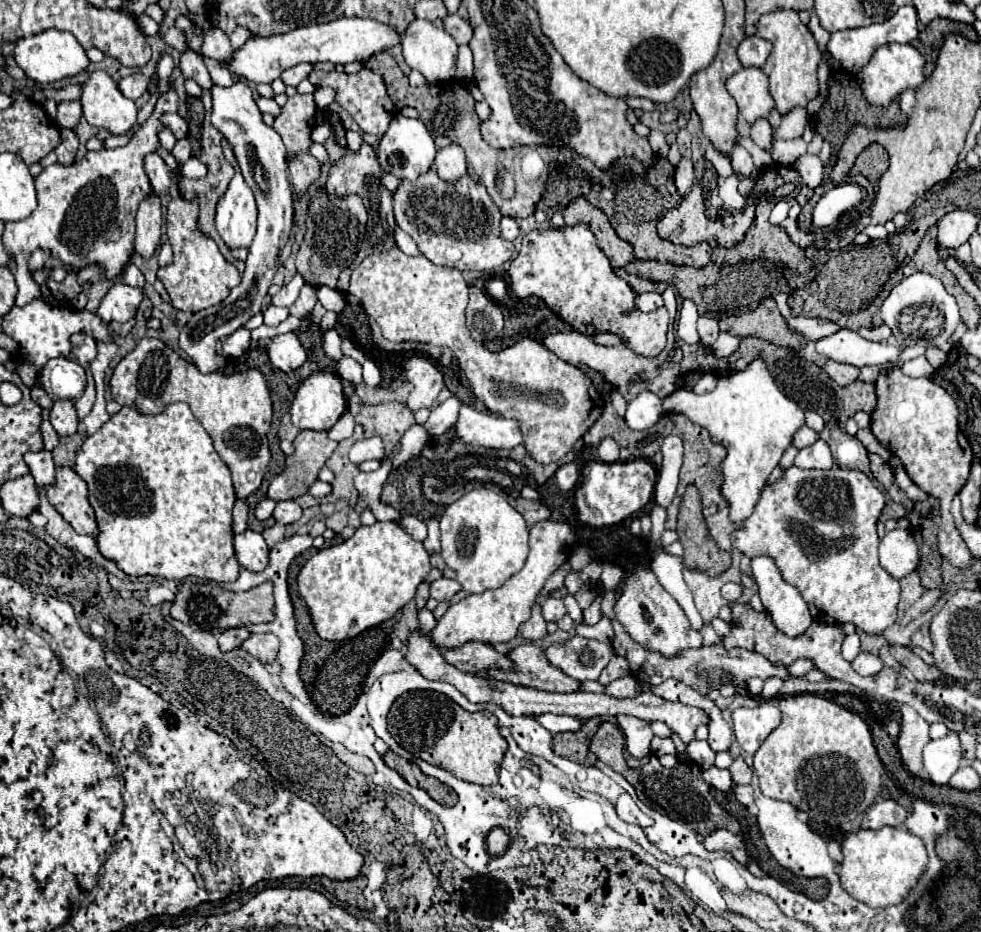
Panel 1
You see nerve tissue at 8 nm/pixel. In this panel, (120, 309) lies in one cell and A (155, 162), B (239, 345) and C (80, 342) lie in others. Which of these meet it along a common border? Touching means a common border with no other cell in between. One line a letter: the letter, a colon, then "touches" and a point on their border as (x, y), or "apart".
A: apart
B: apart
C: apart

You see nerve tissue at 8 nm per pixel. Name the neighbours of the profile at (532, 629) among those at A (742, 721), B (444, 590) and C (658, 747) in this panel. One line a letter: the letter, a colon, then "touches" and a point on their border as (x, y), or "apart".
A: apart
B: apart
C: apart

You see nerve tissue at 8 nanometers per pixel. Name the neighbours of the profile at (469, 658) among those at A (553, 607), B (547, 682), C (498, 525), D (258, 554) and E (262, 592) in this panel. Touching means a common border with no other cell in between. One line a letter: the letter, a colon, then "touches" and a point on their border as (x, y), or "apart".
A: apart
B: touches (503, 669)
C: apart
D: apart
E: apart

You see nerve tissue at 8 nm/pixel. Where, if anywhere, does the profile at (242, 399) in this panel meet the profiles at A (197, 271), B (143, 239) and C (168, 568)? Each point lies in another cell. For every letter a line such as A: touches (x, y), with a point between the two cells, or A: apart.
A: apart
B: apart
C: touches (202, 427)

